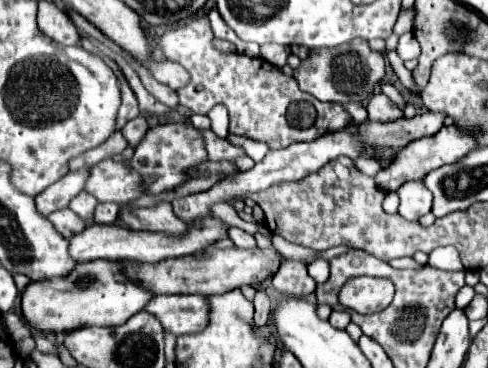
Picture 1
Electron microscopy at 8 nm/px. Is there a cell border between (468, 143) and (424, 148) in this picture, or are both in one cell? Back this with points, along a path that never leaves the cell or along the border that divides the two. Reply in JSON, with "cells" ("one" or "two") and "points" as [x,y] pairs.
{"cells":"one","points":[[446,146]]}

